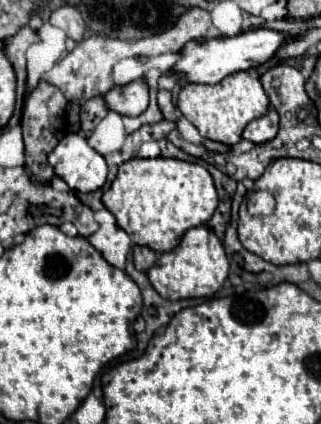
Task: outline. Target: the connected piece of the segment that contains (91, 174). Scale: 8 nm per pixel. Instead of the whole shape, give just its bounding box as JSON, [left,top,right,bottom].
[48,133,108,193]

